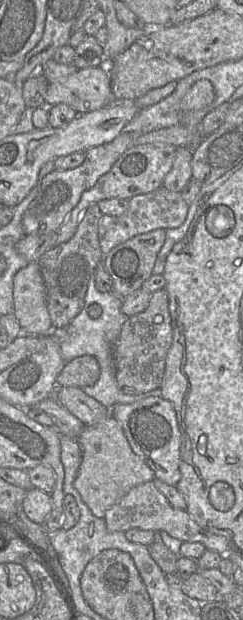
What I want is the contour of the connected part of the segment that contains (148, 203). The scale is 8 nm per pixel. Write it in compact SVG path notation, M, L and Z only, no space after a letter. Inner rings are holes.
M163 186L156 190L134 196L129 199L126 212L120 216L102 215L98 226L100 249L103 255L119 244L155 229L178 228L186 219L189 204L183 199L181 192L170 191Z

